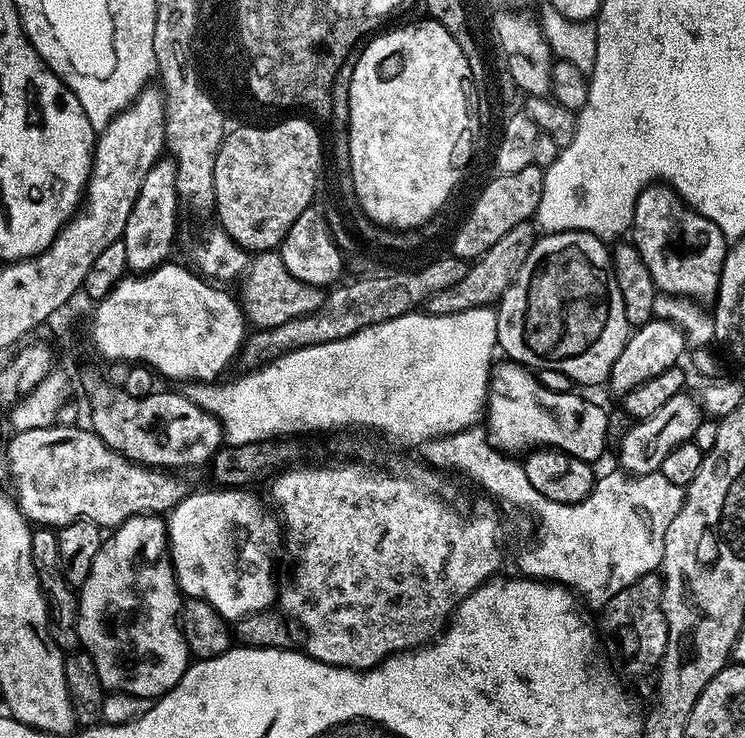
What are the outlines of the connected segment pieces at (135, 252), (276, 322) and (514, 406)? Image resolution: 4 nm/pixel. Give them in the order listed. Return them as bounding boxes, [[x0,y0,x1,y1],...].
[[122,158,181,273],[238,250,326,330],[484,360,608,463]]

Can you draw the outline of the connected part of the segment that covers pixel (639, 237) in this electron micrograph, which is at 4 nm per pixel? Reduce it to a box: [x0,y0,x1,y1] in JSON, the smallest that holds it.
[630,182,729,302]

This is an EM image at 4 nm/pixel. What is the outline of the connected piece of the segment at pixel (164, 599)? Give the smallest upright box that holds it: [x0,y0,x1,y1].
[75,514,190,698]

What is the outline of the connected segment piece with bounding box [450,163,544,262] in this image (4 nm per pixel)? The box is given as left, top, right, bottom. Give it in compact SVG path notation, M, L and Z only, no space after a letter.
M537 164L526 166L526 170L518 170L514 174L496 174L493 180L480 192L480 197L472 204L468 217L460 220L460 228L451 237L451 255L459 260L475 262L485 256L498 242L498 238L510 234L519 224L527 224L536 215L538 198L542 198L542 182L544 181L544 169Z

